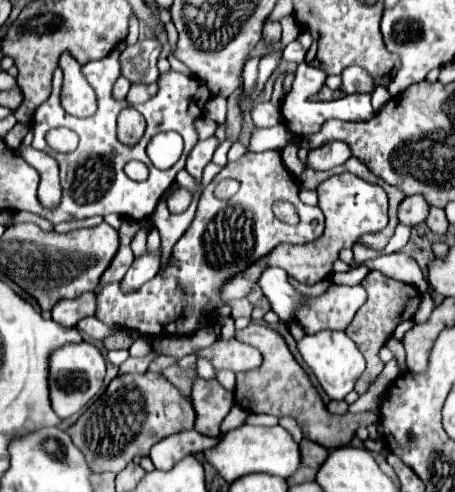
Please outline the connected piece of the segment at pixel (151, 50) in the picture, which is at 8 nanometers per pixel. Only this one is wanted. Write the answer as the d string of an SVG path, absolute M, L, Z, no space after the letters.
M157 39L137 41L133 47L125 47L121 53L121 75L125 75L131 83L153 83L159 77L157 57L161 53L161 45Z

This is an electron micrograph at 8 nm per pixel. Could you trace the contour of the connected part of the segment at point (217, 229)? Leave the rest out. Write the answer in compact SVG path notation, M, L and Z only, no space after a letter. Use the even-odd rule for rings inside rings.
M279 151L247 153L239 161L227 163L223 167L223 171L219 175L215 175L215 179L203 189L203 195L201 195L199 205L197 205L195 219L191 221L189 229L181 235L181 239L173 245L173 251L171 251L171 257L169 257L169 263L167 263L165 271L157 273L151 281L143 283L137 291L131 291L131 293L125 293L121 289L121 283L103 285L103 289L97 293L97 309L95 309L93 317L97 317L99 321L103 321L109 327L133 329L139 335L141 335L139 323L147 325L147 329L151 325L155 327L155 323L159 323L165 333L167 333L167 327L175 327L171 331L173 333L183 333L183 335L195 335L199 329L209 327L211 315L223 305L221 289L227 285L227 281L231 281L235 275L243 273L249 265L253 265L261 257L269 255L271 249L275 249L277 245L281 245L281 243L303 245L303 243L315 241L323 233L323 213L321 213L321 209L303 205L297 197L297 189L299 187L295 183L295 177L283 167ZM225 177L237 179L241 183L241 187L239 187L237 195L233 195L229 201L219 201L213 195L213 189L215 189L215 183L219 183ZM277 201L289 201L289 203L295 205L297 215L299 215L297 225L287 225L287 223L279 221L273 215L273 203L277 203Z

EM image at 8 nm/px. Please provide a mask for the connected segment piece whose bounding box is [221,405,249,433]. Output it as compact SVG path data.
M235 405L231 411L229 411L227 417L223 419L223 423L221 423L221 433L227 433L227 431L231 431L233 427L240 427L245 423L245 419L247 419L247 411L243 411L239 405Z

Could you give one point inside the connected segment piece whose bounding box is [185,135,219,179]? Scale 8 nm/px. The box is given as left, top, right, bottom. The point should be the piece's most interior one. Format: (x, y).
(201, 154)

